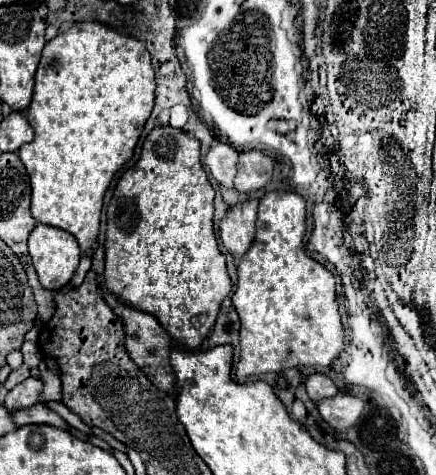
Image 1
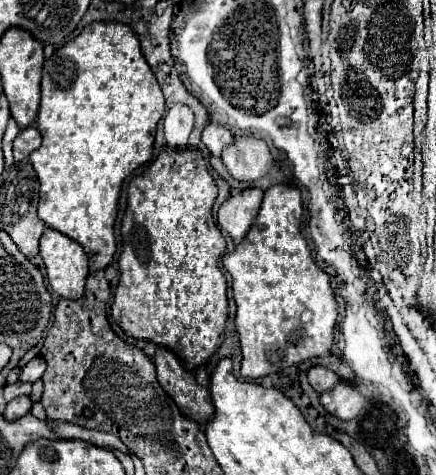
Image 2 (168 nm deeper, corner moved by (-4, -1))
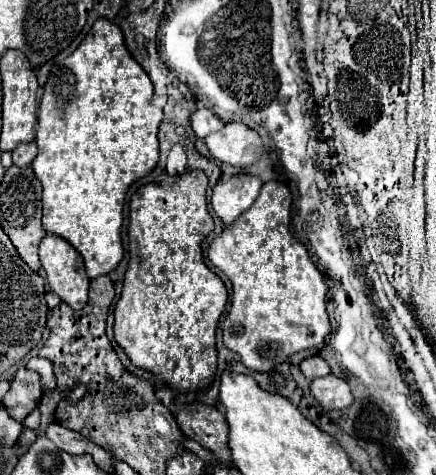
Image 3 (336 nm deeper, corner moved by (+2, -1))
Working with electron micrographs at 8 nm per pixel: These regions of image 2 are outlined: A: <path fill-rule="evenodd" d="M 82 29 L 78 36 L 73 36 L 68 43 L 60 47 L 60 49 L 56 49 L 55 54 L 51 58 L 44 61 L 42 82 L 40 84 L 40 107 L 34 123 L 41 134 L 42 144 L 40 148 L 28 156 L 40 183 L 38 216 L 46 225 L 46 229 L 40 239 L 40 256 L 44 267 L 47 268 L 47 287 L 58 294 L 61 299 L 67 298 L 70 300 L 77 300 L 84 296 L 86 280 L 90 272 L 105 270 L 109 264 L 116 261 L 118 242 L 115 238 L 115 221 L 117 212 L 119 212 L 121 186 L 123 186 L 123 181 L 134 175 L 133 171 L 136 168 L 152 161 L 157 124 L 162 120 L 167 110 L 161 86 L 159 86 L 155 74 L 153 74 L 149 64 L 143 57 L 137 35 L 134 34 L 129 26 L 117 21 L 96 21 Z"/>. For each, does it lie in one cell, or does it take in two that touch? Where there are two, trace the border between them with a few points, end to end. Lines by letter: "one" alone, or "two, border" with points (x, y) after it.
A: two, border (46, 227), (60, 231), (74, 239), (86, 253), (88, 269), (90, 271)

